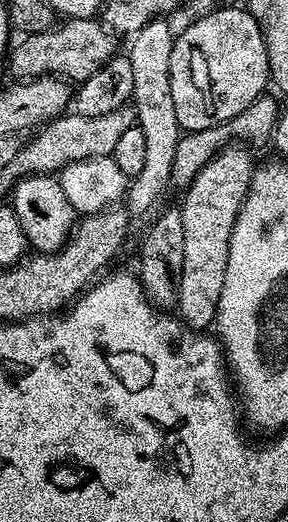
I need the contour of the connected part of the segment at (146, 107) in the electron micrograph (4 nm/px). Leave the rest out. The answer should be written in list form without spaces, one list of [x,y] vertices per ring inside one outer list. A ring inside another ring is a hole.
[[[166,18],[149,21],[130,36],[131,51],[126,52],[133,68],[133,93],[131,98],[135,118],[141,133],[145,133],[145,165],[129,183],[125,196],[125,207],[132,216],[143,215],[171,187],[173,156],[181,138],[177,112],[173,110],[173,93],[169,93],[169,57],[173,57],[176,32]]]

